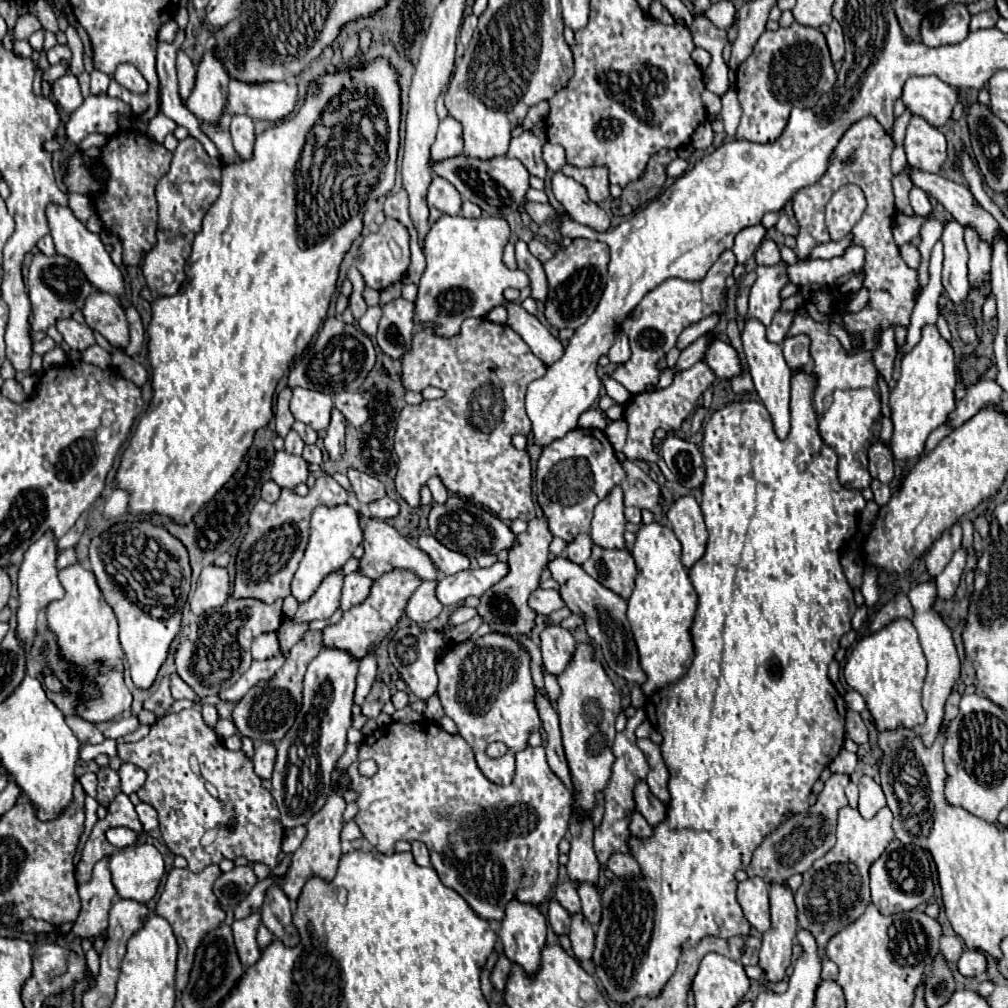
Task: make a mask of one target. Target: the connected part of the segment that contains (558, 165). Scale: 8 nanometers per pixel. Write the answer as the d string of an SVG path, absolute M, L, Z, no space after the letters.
M546 143L544 145L544 161L548 165L548 171L560 171L564 165L566 165L566 151L564 147L560 145L554 145L554 143Z

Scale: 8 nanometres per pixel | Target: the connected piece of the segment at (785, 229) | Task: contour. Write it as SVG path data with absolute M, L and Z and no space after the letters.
M780 213L780 219L776 223L776 229L784 235L798 235L798 221L794 217L788 217L786 213Z

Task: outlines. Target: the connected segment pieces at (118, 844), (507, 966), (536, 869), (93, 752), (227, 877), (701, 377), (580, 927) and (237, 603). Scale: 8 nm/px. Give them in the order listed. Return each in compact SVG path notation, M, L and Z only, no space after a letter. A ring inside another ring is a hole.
M114 827L114 829L108 829L106 837L108 837L108 841L112 843L112 847L116 847L116 849L130 847L132 843L138 841L138 835L136 835L132 829L126 829L126 827Z
M500 953L500 959L492 971L492 985L498 993L504 993L504 987L506 987L506 981L508 981L508 975L510 975L510 969L512 969L512 963L506 959L504 953Z
M418 721L418 723L410 723L410 725L404 725L404 723L390 723L390 725L384 725L380 729L376 729L372 735L366 737L366 741L362 743L360 747L360 753L358 753L358 761L354 765L350 765L348 769L348 777L350 777L350 789L358 793L358 799L356 799L356 805L358 805L358 813L354 817L356 825L360 827L364 839L368 839L376 851L384 853L384 855L392 855L394 853L394 845L396 841L408 841L412 843L412 839L418 839L422 843L426 843L428 851L430 851L430 859L432 859L432 867L436 869L440 881L454 889L456 893L460 893L464 897L464 901L474 909L474 913L486 921L502 921L504 919L504 909L510 901L520 901L520 903L530 903L530 905L540 905L552 891L556 879L558 879L558 843L560 839L566 835L568 831L568 823L570 823L570 817L572 817L572 793L564 787L564 783L552 773L552 769L548 767L546 763L546 749L544 747L526 747L524 751L520 751L516 755L516 775L514 775L514 781L510 787L500 787L500 785L494 785L490 783L478 769L476 765L476 759L474 759L474 753L472 749L468 747L468 743L464 741L462 735L452 735L448 731L444 731L438 723L432 723L432 721ZM366 759L372 759L376 761L378 765L378 771L376 775L372 777L364 777L360 775L358 771L358 763L360 761L366 761Z
M106 739L102 745L86 745L90 747L90 759L94 759L96 755L106 755L106 757L116 757L116 741L114 739Z
M250 865L234 867L232 871L222 873L216 879L214 895L218 897L222 907L232 907L232 905L238 905L240 901L244 901L256 883L258 883L258 879Z
M698 361L696 365L692 365L690 369L682 371L676 375L674 383L668 387L668 389L654 389L654 391L644 391L640 395L634 395L626 401L626 407L624 407L624 421L628 423L628 439L626 439L626 445L624 445L624 455L626 459L630 461L656 461L660 465L660 469L668 481L676 481L676 475L670 473L666 463L662 457L652 451L652 437L654 437L654 431L656 429L666 429L666 431L676 431L682 421L694 411L696 407L696 401L702 397L702 393L714 383L716 375L712 373L712 369L704 363L704 361Z
M582 913L572 915L572 925L570 925L570 943L580 961L590 961L592 951L594 951L594 927L586 921Z
M228 597L222 607L204 611L190 623L188 635L176 649L178 675L198 693L198 697L216 695L220 689L234 685L250 667L250 645L256 635L278 631L282 625L282 599L276 603L260 603L260 599L232 599Z

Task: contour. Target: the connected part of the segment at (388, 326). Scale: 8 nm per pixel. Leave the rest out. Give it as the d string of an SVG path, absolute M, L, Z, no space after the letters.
M398 297L382 305L382 319L376 333L378 347L392 359L402 359L412 349L414 303Z

